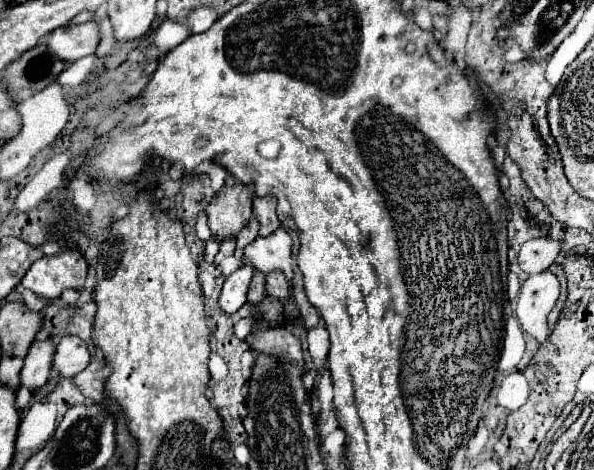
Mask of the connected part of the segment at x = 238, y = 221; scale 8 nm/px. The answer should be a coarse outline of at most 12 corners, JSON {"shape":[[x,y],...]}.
{"shape":[[222,187],[206,207],[216,241],[252,219],[254,189]]}

